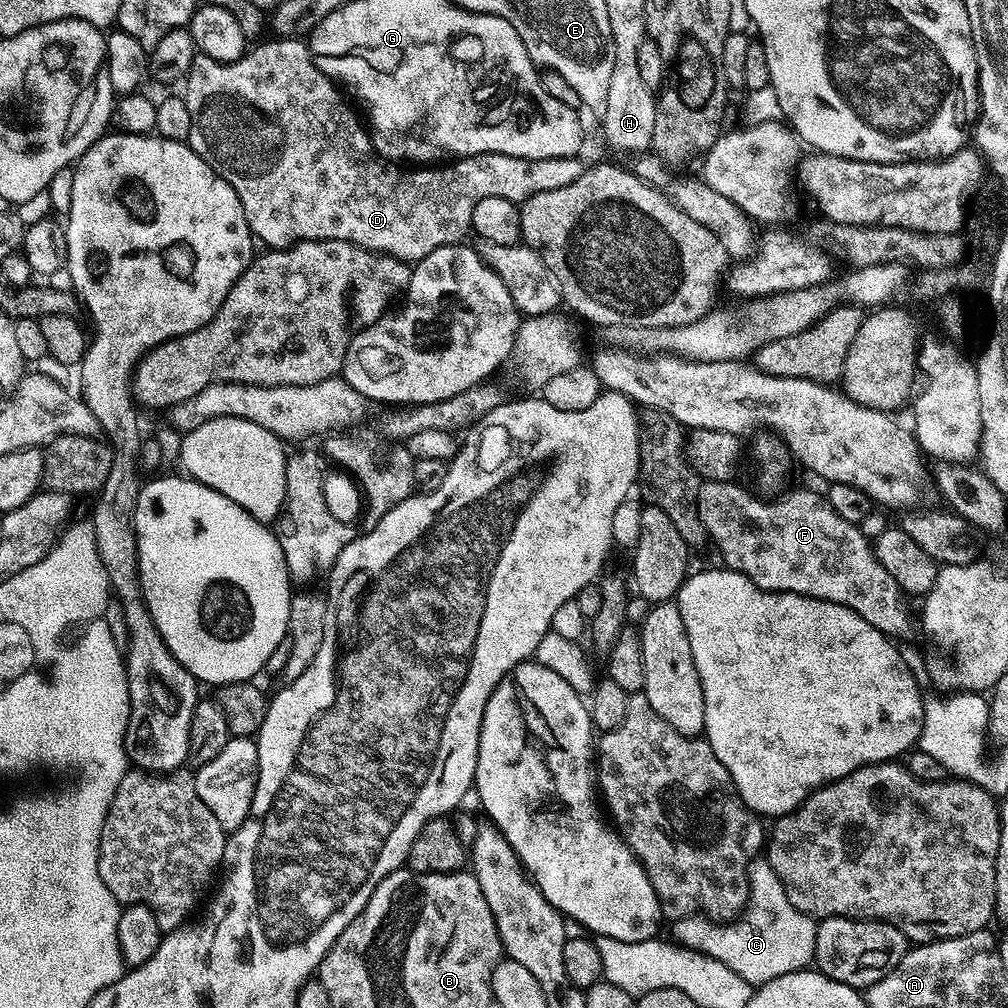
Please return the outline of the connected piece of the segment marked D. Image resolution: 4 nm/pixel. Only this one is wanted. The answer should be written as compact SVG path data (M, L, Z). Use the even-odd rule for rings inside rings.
M300 38L275 39L265 39L263 42L257 43L253 47L257 47L253 52L252 49L245 51L243 56L239 56L237 60L229 64L223 64L214 58L198 54L182 84L184 87L182 95L190 110L190 134L186 141L188 147L193 148L236 191L244 207L246 222L250 226L253 237L259 243L261 240L264 246L269 249L291 248L292 245L299 244L302 240L341 240L357 244L359 248L369 248L371 252L379 252L385 256L396 256L405 262L415 262L426 258L426 254L430 254L442 246L461 243L465 239L463 236L472 232L474 206L478 206L478 202L482 202L482 198L506 198L510 202L521 205L534 194L542 194L542 190L559 190L561 186L574 182L574 178L578 178L585 170L585 161L580 161L580 158L576 156L531 160L530 158L514 158L510 154L483 152L477 156L453 159L443 166L424 166L416 170L420 172L407 172L404 169L407 167L396 162L389 162L378 155L375 146L372 145L369 129L365 127L362 120L362 125L360 125L355 110L344 101L345 93L337 87L329 76L322 74L322 70L318 70L318 66L312 60L312 52L307 43Z

